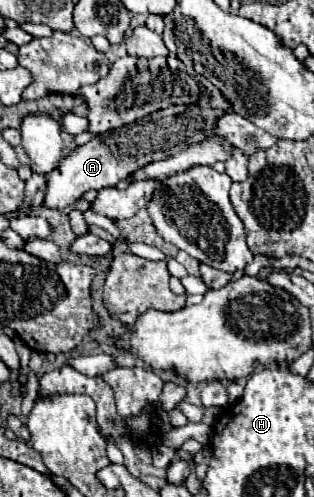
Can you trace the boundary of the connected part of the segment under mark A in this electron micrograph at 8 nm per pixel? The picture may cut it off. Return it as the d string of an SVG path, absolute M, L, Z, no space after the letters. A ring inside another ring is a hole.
M174 105L156 113L150 113L126 127L108 131L106 135L96 135L90 143L76 147L48 177L46 177L46 195L44 207L64 209L76 203L90 189L114 187L118 181L126 179L138 167L146 163L172 157L186 149L190 143L200 143L214 133L216 119L224 111L218 109L200 109L198 105ZM130 157L136 165L130 167Z

